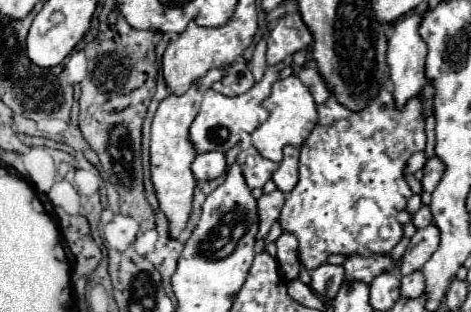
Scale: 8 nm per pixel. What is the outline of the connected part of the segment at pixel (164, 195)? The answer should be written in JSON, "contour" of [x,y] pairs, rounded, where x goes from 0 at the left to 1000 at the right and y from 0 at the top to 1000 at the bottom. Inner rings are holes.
{"contour":[[[414,266],[389,304],[367,304],[367,298],[355,304],[338,330],[321,401],[321,574],[329,619],[338,631],[338,657],[359,702],[363,760],[380,760],[380,747],[393,734],[406,683],[410,612],[418,593],[418,574],[406,548],[406,516],[414,510],[418,484],[401,446],[401,407],[423,356],[423,330],[427,330],[423,317],[427,317],[423,266]]]}

